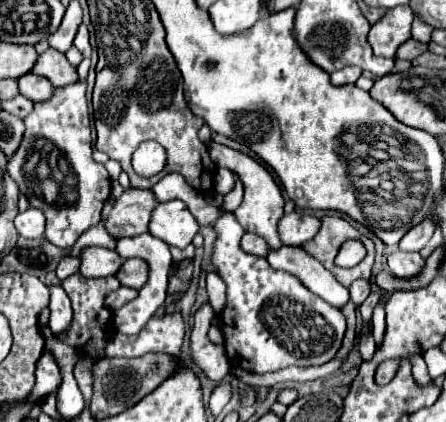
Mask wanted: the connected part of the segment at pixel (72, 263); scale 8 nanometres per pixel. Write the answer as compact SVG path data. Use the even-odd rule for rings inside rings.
M66 255L66 257L62 259L62 263L58 265L58 269L56 269L56 275L58 275L58 279L66 279L68 275L78 273L78 269L80 269L80 259Z

